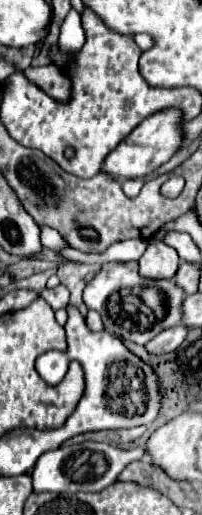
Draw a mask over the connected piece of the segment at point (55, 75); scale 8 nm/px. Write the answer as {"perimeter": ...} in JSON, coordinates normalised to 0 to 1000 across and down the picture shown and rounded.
{"perimeter":[[[267,124],[149,128],[119,136],[124,148],[198,169],[238,186],[327,200],[351,188],[356,163],[337,148]]]}

